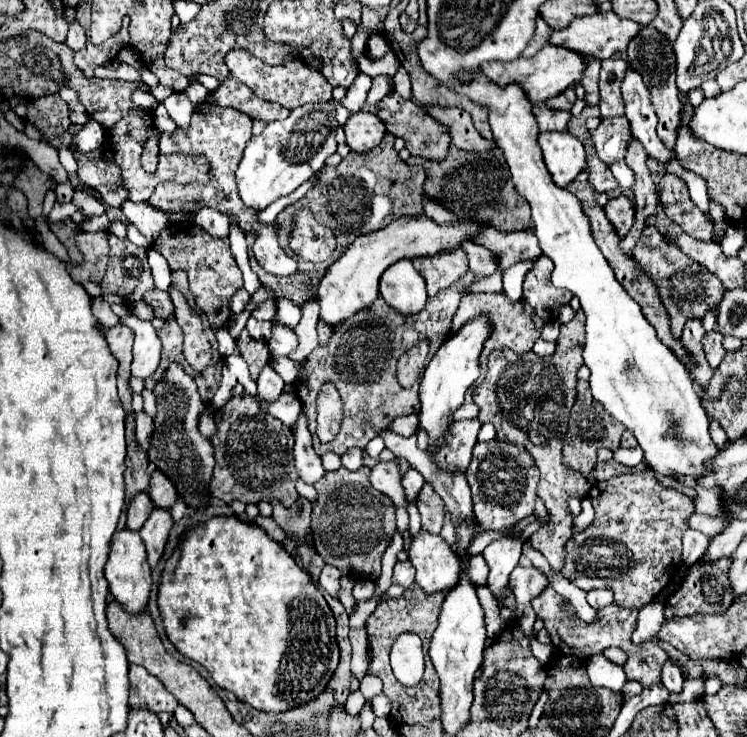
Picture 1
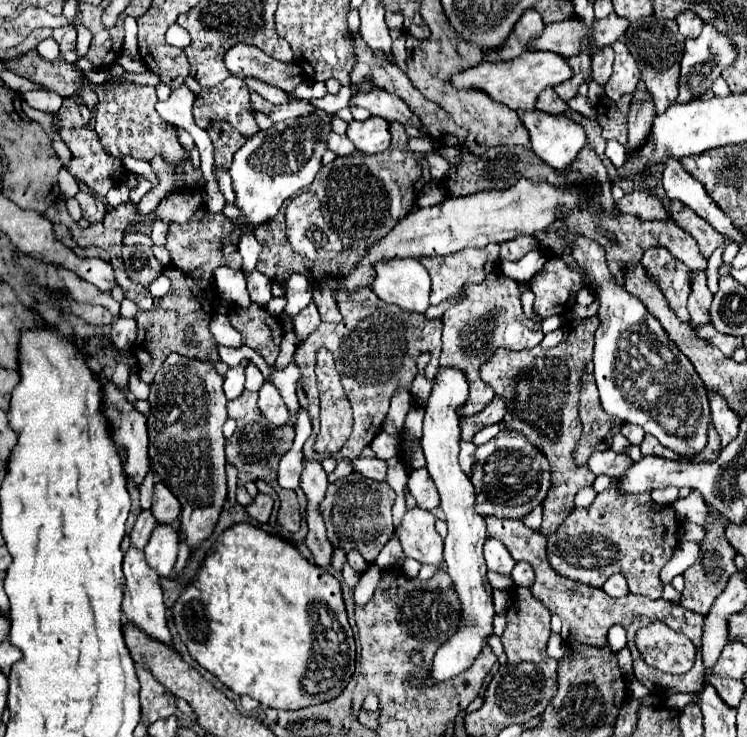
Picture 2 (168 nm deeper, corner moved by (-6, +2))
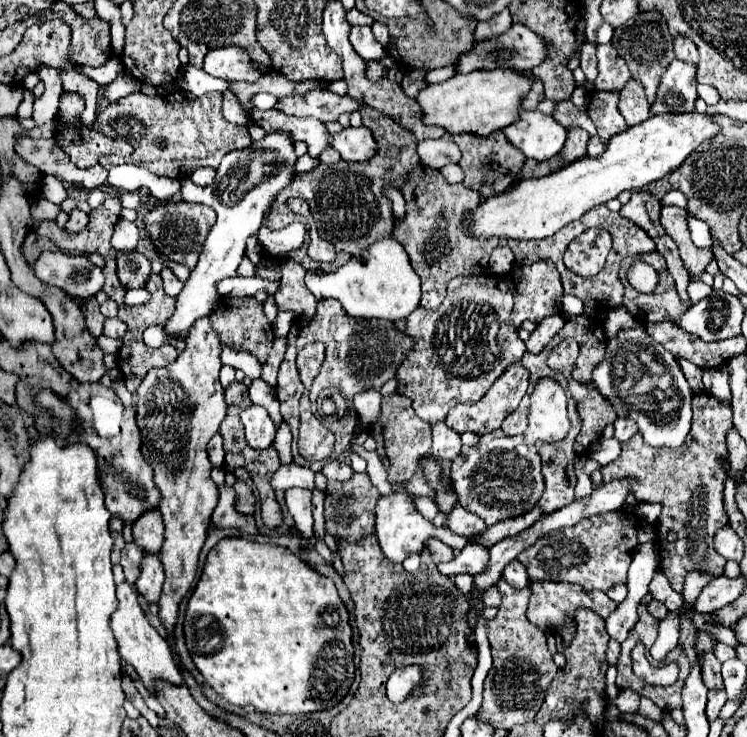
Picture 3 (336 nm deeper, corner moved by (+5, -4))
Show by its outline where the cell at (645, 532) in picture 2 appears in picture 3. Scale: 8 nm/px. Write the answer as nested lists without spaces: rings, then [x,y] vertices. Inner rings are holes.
[[[621,509],[587,517],[569,529],[557,529],[557,533],[547,533],[535,545],[521,551],[517,561],[525,565],[531,581],[569,581],[579,583],[585,591],[607,591],[611,585],[627,581],[627,567],[635,547],[637,517]]]

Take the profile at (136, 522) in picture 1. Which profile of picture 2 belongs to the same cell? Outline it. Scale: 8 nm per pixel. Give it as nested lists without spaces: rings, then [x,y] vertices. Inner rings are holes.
[[[150,509],[142,511],[142,513],[138,515],[138,519],[136,519],[136,523],[134,523],[132,533],[130,533],[130,543],[132,543],[134,547],[142,549],[142,547],[148,543],[150,533],[152,533],[154,527],[156,527],[156,519],[154,519],[152,511],[150,511]]]

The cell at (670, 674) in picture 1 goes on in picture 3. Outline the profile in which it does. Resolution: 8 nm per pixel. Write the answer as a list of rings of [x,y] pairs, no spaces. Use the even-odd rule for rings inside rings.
[[[723,689],[709,691],[709,703],[707,703],[707,717],[709,717],[709,721],[719,715],[721,707],[725,705],[725,701],[727,701],[727,697],[725,697],[725,691]]]

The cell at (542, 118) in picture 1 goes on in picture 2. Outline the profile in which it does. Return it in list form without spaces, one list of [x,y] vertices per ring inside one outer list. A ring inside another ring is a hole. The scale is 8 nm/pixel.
[[[546,89],[540,93],[538,101],[536,101],[536,109],[538,111],[544,111],[544,113],[550,113],[550,115],[562,115],[568,111],[568,103],[562,101],[554,89]]]

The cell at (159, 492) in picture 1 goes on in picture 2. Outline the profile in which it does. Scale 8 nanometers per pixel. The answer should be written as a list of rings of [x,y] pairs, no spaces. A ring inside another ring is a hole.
[[[164,483],[154,485],[154,501],[152,501],[152,515],[158,523],[174,523],[182,511],[180,501],[168,491]]]

